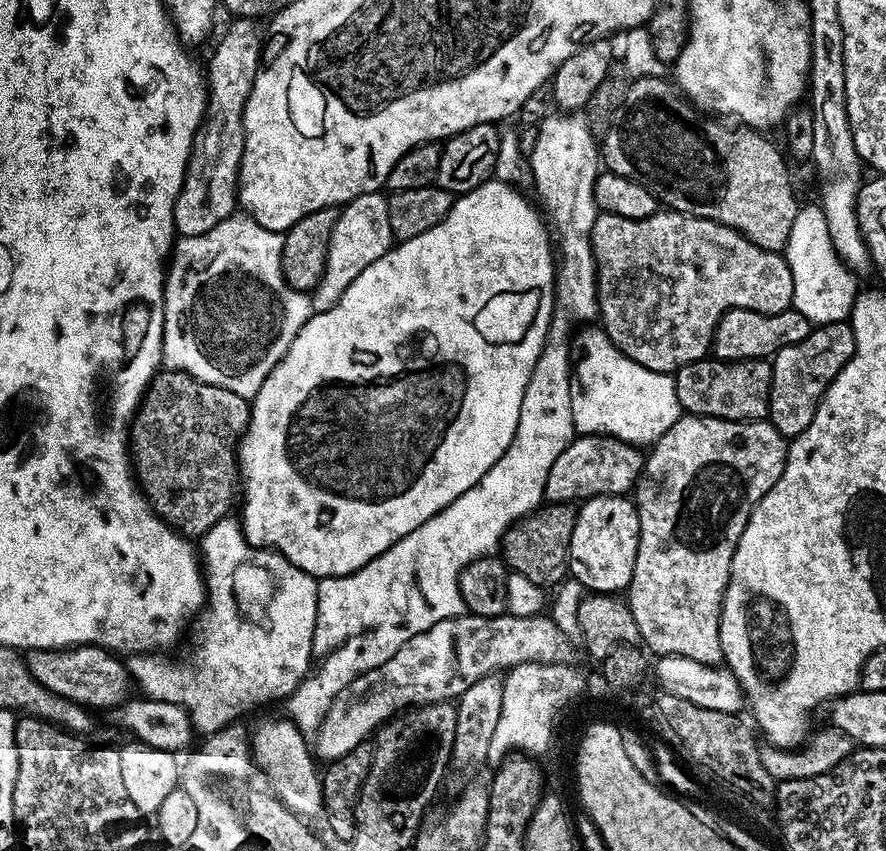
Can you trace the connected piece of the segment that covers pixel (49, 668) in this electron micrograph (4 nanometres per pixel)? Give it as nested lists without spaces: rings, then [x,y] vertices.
[[[77,644],[75,648],[34,648],[27,653],[26,659],[30,674],[38,682],[42,682],[46,690],[62,698],[70,698],[70,702],[78,702],[89,710],[117,708],[119,704],[129,700],[134,692],[134,681],[128,672],[127,663],[117,653],[109,652],[107,648],[100,648],[96,644]]]

